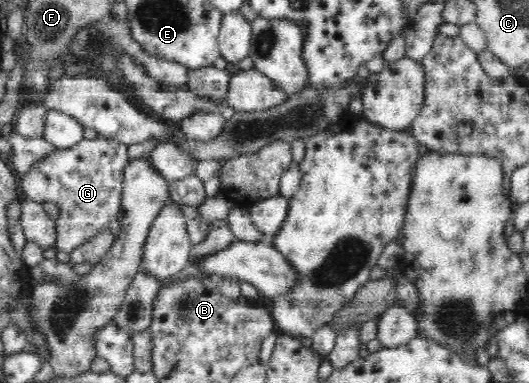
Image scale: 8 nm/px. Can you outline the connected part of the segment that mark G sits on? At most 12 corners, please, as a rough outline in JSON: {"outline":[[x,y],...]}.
{"outline":[[83,137],[20,176],[69,254],[112,229],[127,145]]}

